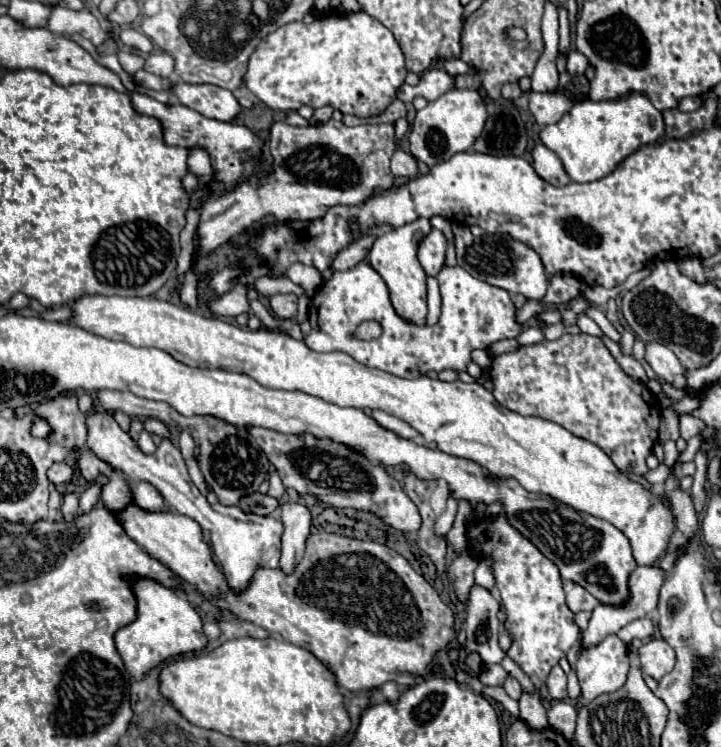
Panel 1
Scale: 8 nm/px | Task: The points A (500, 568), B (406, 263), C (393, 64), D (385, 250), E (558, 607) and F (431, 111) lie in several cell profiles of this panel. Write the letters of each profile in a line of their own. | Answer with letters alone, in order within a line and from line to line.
A E
B D
C
F

